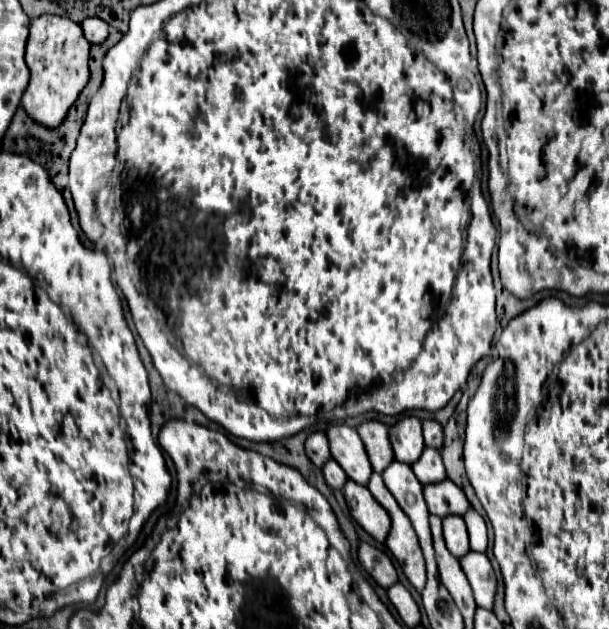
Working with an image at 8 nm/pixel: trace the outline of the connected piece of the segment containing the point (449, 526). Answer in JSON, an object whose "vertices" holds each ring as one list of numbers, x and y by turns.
{"vertices":[[448,516,444,518,444,540,448,550,456,556,462,558,464,554,470,552,470,542,468,542,468,530,464,526,464,518]]}

